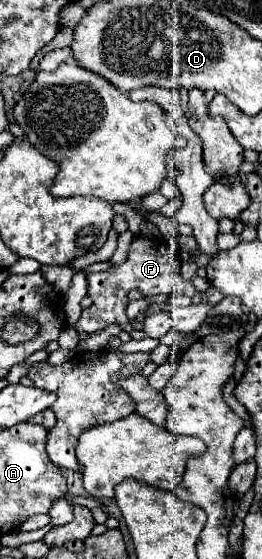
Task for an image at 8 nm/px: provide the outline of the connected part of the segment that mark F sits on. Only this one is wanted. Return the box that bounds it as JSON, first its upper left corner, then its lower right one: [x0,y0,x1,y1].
[76,236,180,332]

